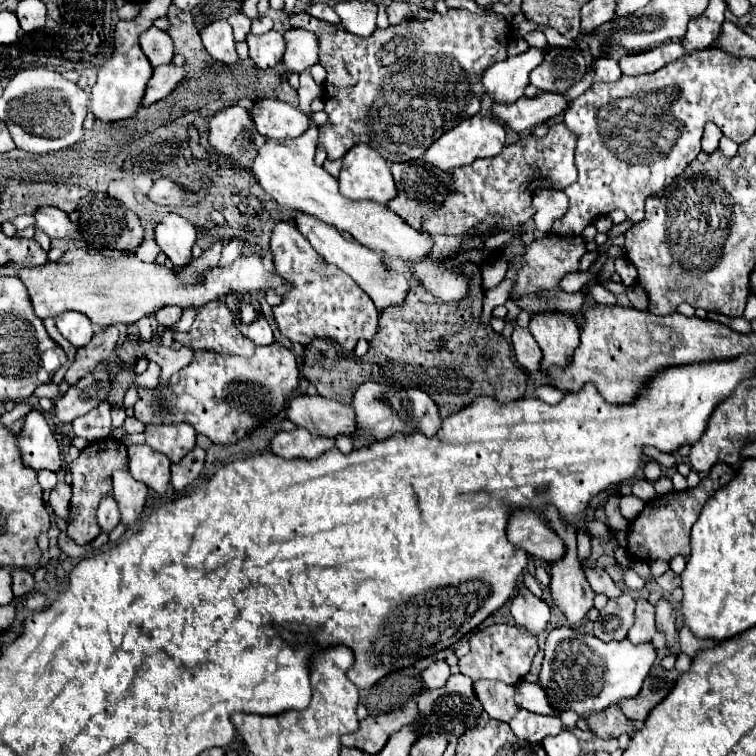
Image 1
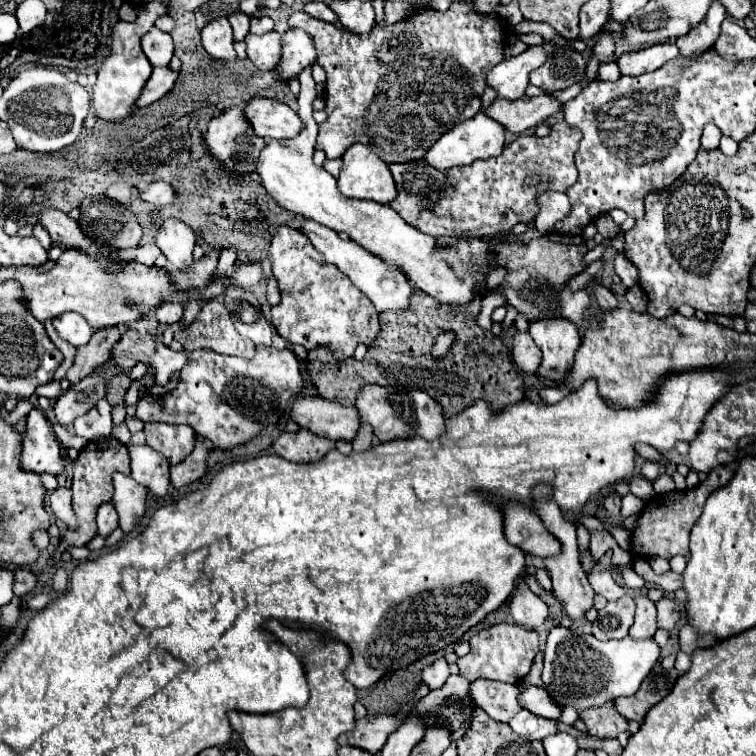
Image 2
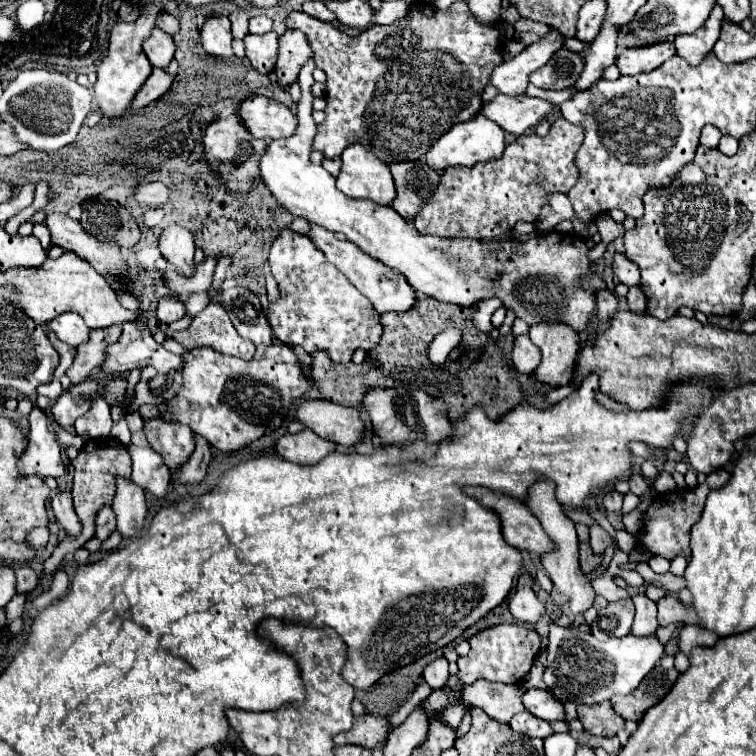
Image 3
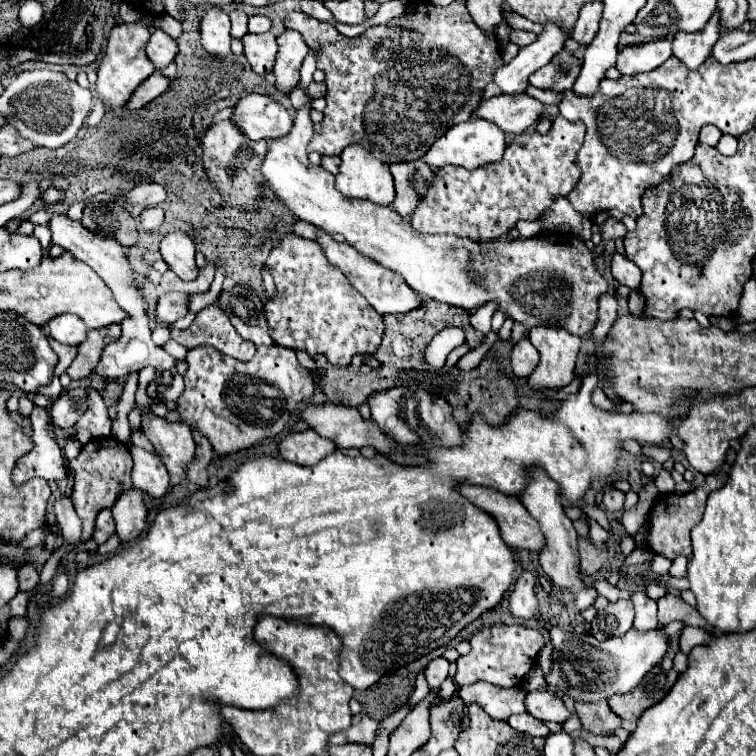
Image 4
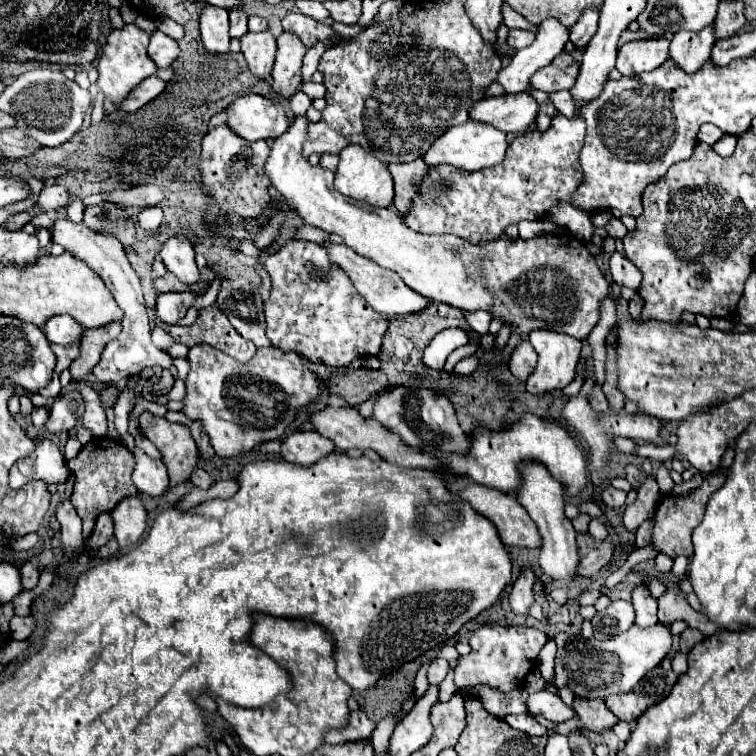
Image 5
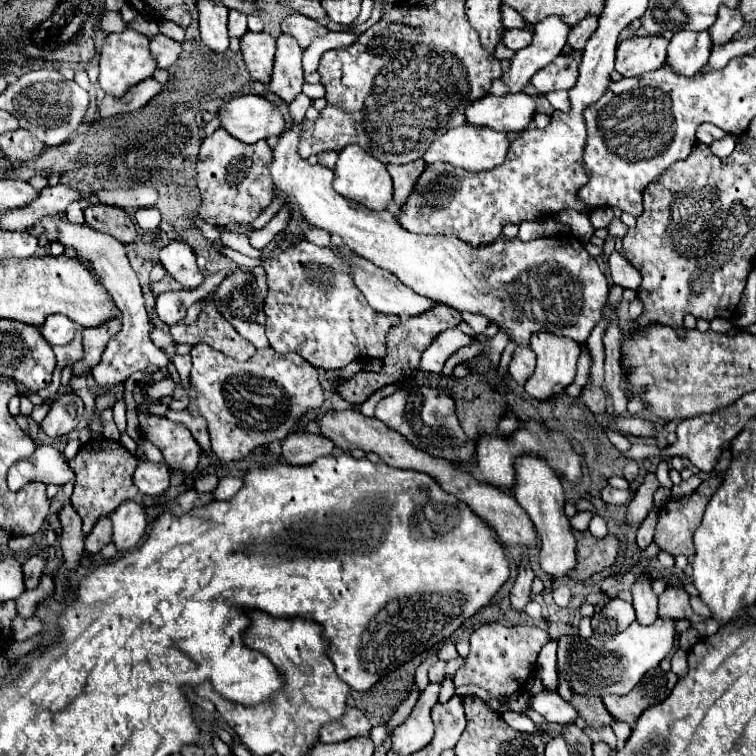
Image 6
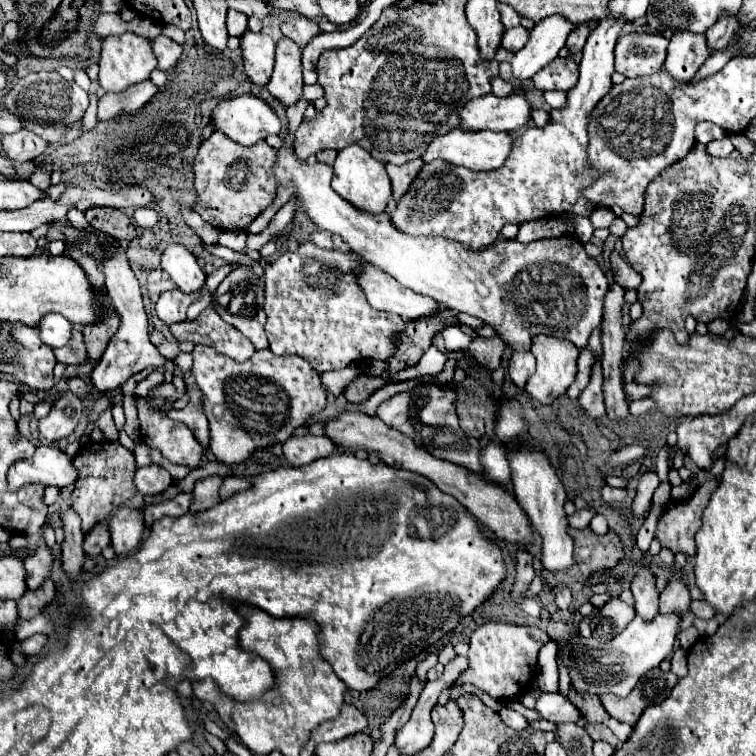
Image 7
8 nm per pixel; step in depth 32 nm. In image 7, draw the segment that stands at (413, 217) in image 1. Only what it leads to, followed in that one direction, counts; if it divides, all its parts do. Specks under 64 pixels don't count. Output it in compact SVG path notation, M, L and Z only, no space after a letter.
M412 160L412 162L406 162L402 166L386 164L386 172L388 172L390 182L392 182L394 200L400 200L400 196L404 196L412 178L416 178L416 174L420 172L420 164L422 164L422 160Z

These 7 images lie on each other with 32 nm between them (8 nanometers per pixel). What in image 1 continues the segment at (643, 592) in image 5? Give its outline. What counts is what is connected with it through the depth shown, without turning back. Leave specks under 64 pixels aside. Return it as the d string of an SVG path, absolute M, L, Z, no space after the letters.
M646 598L636 600L636 622L628 632L628 638L632 642L648 642L648 640L652 640L652 636L656 634L654 612L656 612L656 608Z

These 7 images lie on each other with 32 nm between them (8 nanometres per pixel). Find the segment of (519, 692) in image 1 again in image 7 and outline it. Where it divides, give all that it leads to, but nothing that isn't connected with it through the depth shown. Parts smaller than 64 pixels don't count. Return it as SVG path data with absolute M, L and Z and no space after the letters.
M540 694L536 708L544 720L550 722L578 722L582 720L580 710L562 694Z

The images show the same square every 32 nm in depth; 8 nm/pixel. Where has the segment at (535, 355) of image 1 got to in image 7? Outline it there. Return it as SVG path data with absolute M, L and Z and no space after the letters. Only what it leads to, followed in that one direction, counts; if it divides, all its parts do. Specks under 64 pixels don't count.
M532 352L512 354L512 358L508 362L508 374L518 388L524 388L526 380L534 374L534 368L536 368L536 358Z

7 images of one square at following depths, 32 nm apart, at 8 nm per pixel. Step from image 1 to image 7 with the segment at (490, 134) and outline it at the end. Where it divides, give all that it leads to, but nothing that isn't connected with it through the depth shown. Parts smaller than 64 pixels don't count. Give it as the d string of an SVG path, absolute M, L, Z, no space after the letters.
M454 128L448 134L434 138L428 144L428 150L424 152L422 160L432 162L436 158L442 158L456 166L466 166L470 170L494 170L506 162L510 150L512 150L512 138L508 132L462 132Z

